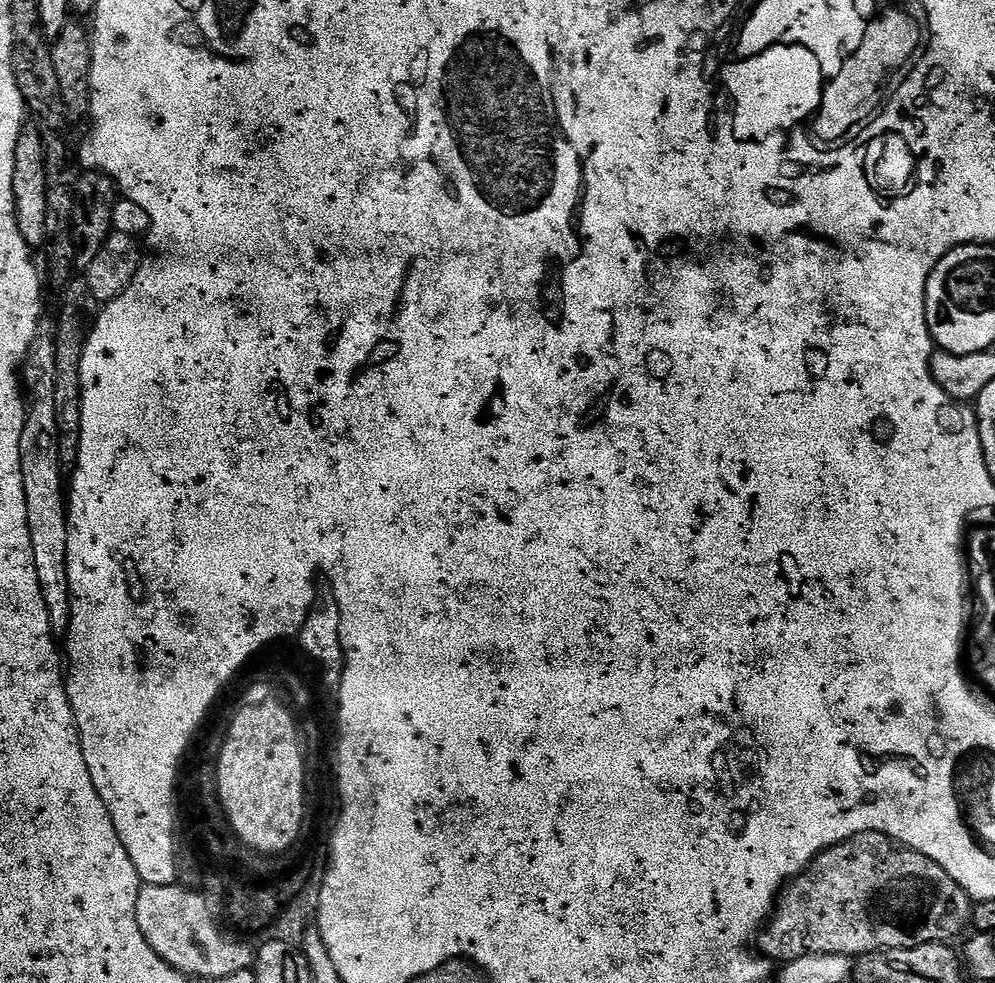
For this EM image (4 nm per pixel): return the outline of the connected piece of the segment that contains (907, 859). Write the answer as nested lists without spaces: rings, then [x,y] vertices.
[[[859,832],[841,844],[835,844],[833,848],[825,848],[823,852],[819,852],[805,872],[798,873],[793,880],[788,881],[781,888],[770,919],[758,933],[758,944],[760,940],[758,952],[769,961],[787,962],[810,954],[842,954],[859,958],[867,956],[869,952],[883,952],[885,948],[917,948],[927,944],[952,942],[952,939],[964,927],[966,929],[969,927],[973,903],[972,897],[966,894],[966,890],[962,890],[962,886],[958,882],[954,882],[954,878],[950,878],[950,874],[946,874],[946,870],[942,870],[942,866],[938,866],[938,862],[934,862],[934,858],[926,858],[926,854],[922,854],[918,850],[905,848],[904,845],[897,844],[896,841],[881,832]]]

